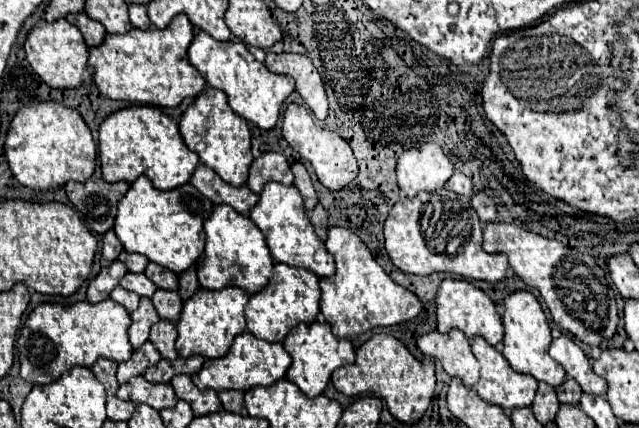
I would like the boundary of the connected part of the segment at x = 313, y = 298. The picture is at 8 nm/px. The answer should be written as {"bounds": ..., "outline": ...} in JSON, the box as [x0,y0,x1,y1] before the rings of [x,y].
{"bounds":[245,263,319,341],"outline":[[[285,263],[275,265],[275,275],[267,283],[265,289],[257,291],[249,297],[249,303],[245,307],[245,319],[247,329],[257,337],[265,341],[283,341],[291,327],[297,323],[311,323],[315,321],[319,313],[319,277],[307,269],[289,267]]]}

